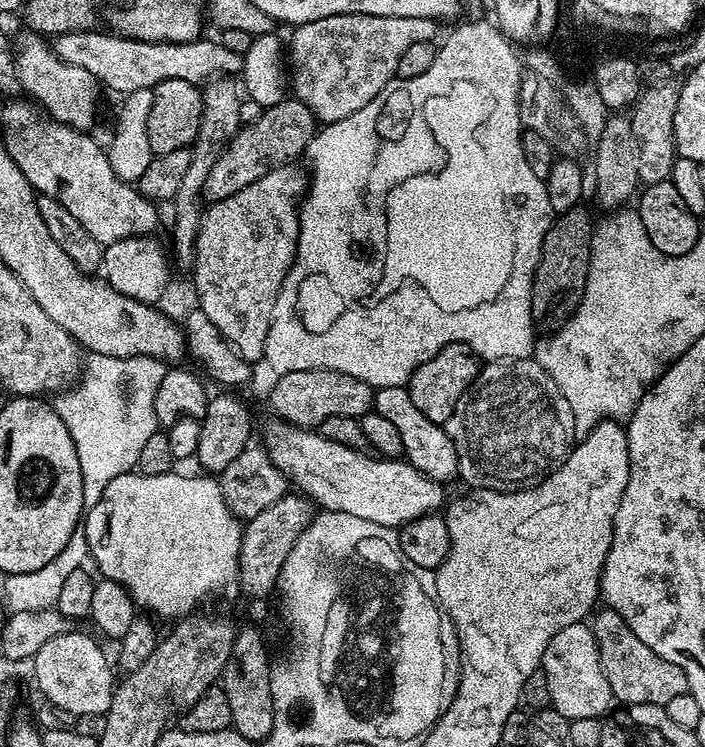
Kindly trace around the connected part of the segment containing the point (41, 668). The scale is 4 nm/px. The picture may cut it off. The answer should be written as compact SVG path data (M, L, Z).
M69 630L50 638L42 650L31 661L30 667L36 671L36 684L40 687L43 699L54 706L62 706L62 710L70 710L70 714L81 716L82 714L104 715L107 712L114 691L114 679L112 680L112 668L108 665L108 656L96 645L95 635L87 636L84 632Z

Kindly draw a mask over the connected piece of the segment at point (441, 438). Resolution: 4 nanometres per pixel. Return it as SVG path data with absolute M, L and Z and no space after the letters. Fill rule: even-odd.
M386 386L375 389L374 410L398 430L398 438L402 438L404 447L403 459L422 470L422 474L431 480L449 482L448 480L457 479L458 454L454 450L454 442L450 442L447 431L441 425L430 422L430 418L426 418L426 414L414 406L407 387Z

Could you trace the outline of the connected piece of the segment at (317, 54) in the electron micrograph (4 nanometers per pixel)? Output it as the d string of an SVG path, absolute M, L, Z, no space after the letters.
M361 12L318 18L318 22L299 25L292 36L291 91L296 91L293 92L295 99L301 100L321 125L350 118L350 114L358 114L366 102L377 96L391 80L397 79L398 62L402 62L402 54L406 54L414 42L437 39L436 28L437 21L430 18L390 18Z

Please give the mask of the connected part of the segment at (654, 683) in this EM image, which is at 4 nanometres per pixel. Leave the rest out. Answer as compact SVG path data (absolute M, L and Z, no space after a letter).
M601 607L591 617L590 627L597 640L602 670L612 691L613 701L624 706L630 704L662 706L677 694L689 691L686 674L682 674L682 670L674 666L674 662L666 662L666 658L654 654L654 650L650 650L650 646L646 646L646 642L642 642L642 638L638 638L638 634L634 634L630 626L626 626L624 619L613 608Z

